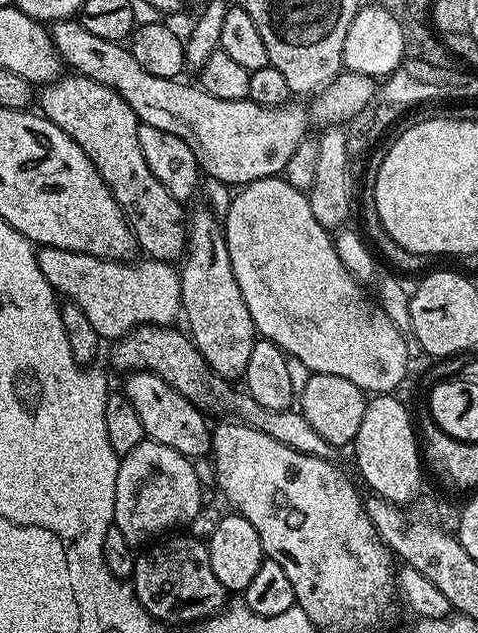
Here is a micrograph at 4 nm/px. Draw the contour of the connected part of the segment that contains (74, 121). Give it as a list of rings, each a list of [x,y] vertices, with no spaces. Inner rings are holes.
[[[74,72],[66,76],[60,76],[54,82],[46,83],[38,91],[37,106],[43,117],[48,118],[61,132],[67,135],[79,145],[81,152],[89,156],[93,168],[105,180],[105,184],[111,189],[113,200],[121,208],[125,220],[131,229],[131,235],[135,237],[135,245],[148,258],[155,258],[159,262],[178,263],[187,249],[187,228],[185,225],[184,207],[173,196],[169,196],[169,188],[149,172],[149,164],[145,164],[145,155],[141,153],[141,140],[139,139],[140,120],[129,108],[117,91],[113,88],[105,88],[105,84],[97,84],[97,80],[84,78],[82,74]]]

